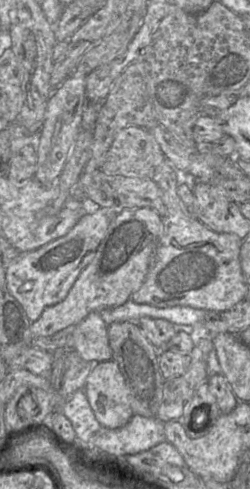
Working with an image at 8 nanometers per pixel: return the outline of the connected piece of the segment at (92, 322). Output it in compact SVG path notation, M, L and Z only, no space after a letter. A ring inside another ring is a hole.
M99 312L89 313L75 325L71 335L71 350L87 362L103 362L112 359L107 325Z

